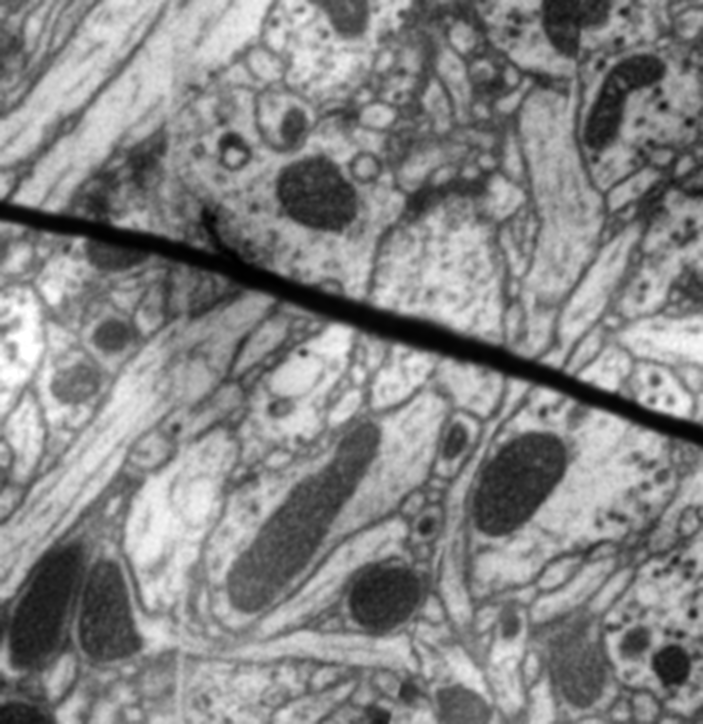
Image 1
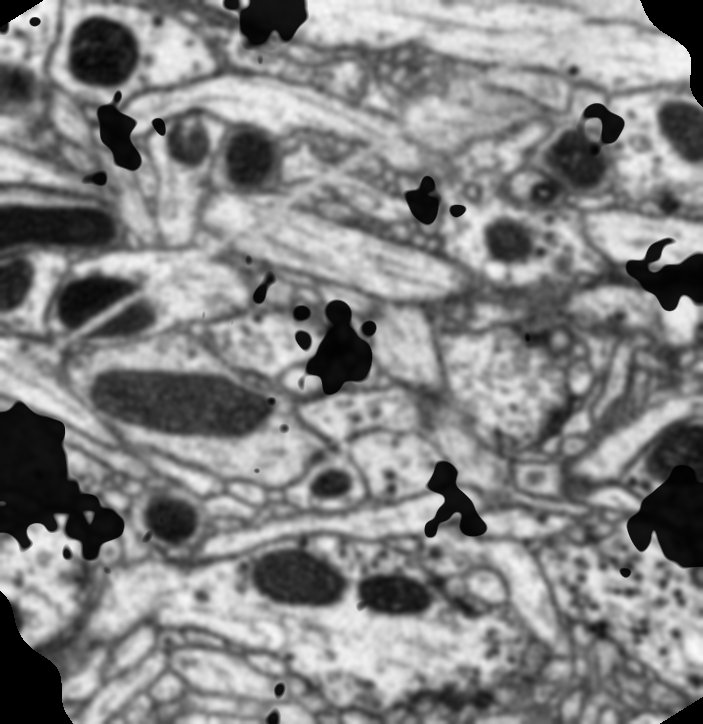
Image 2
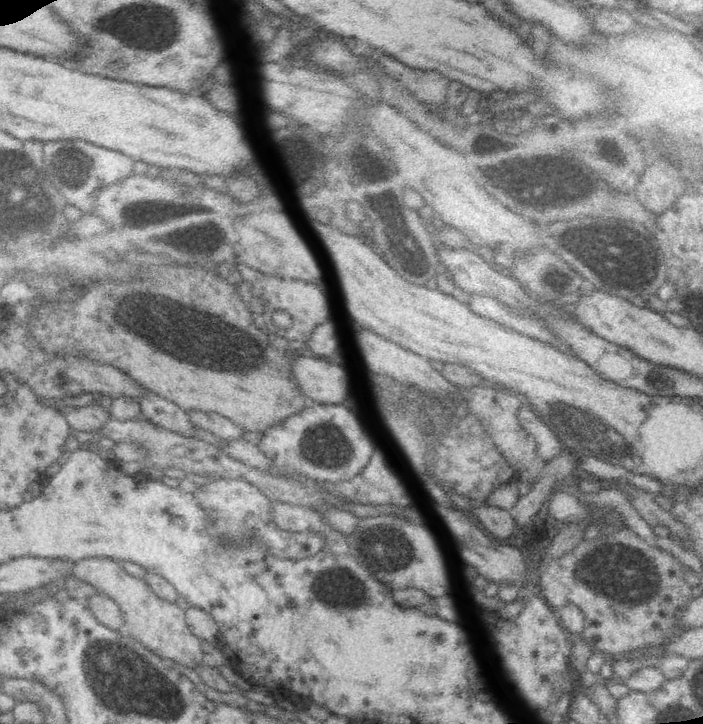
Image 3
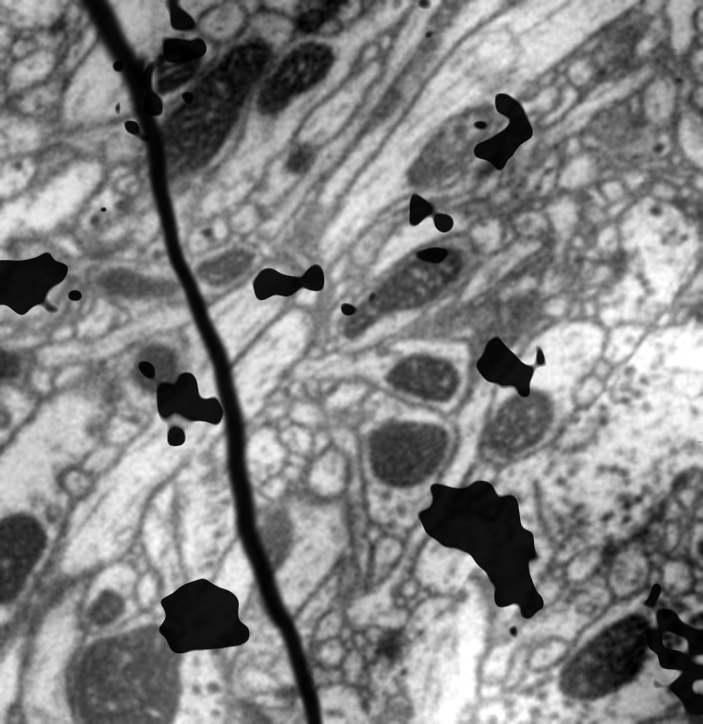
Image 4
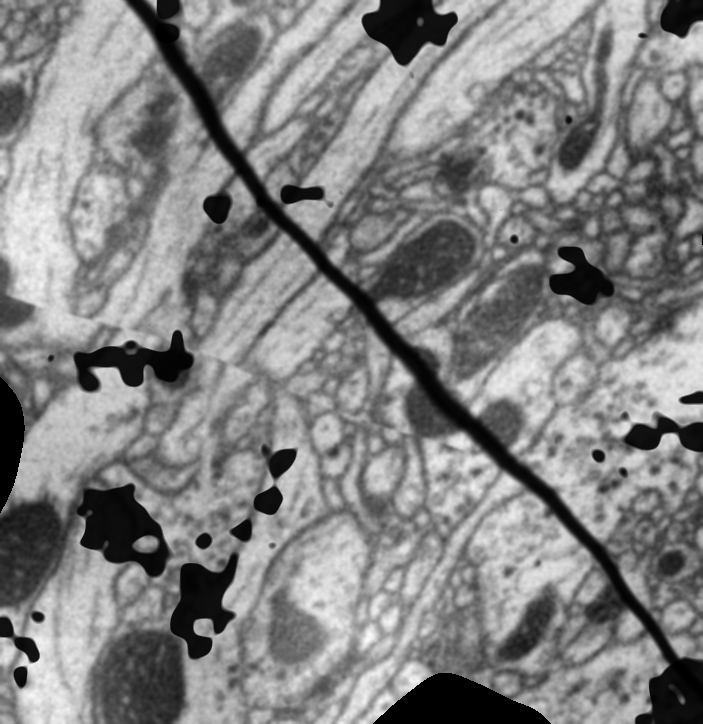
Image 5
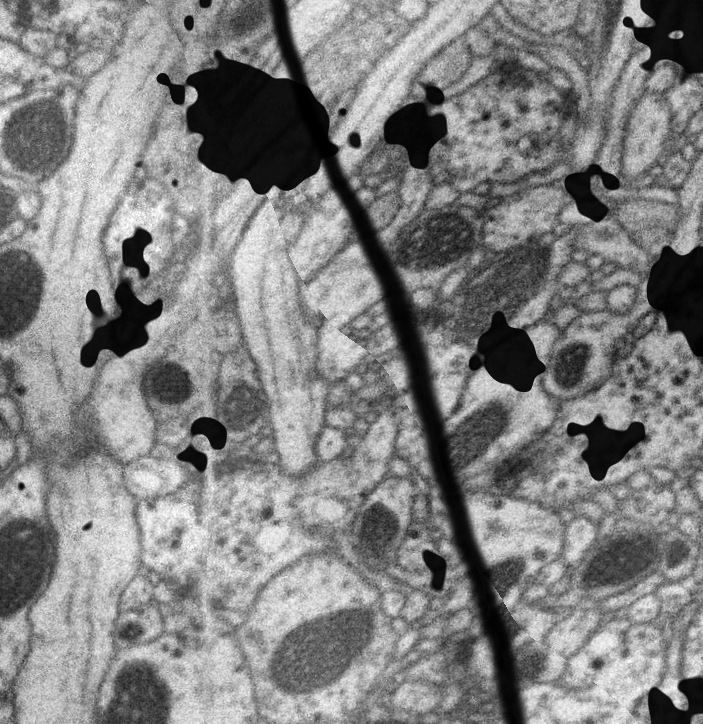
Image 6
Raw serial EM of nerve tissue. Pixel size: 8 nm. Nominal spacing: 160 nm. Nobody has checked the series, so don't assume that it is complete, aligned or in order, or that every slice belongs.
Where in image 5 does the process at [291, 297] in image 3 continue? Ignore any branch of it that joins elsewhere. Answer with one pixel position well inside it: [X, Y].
[327, 432]

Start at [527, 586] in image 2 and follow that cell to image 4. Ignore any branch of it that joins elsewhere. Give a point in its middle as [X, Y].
[537, 398]

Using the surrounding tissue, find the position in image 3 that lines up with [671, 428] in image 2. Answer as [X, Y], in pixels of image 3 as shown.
[613, 537]

